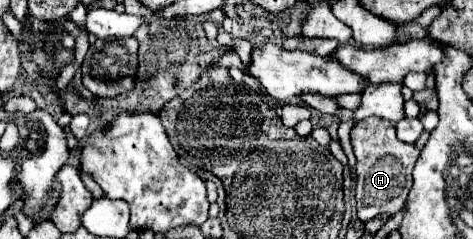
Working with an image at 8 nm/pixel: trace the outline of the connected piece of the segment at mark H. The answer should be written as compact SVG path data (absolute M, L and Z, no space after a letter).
M369 116L351 128L351 146L357 158L357 216L367 222L377 214L395 214L403 208L413 186L413 166L421 154L415 144L401 142L389 120Z

